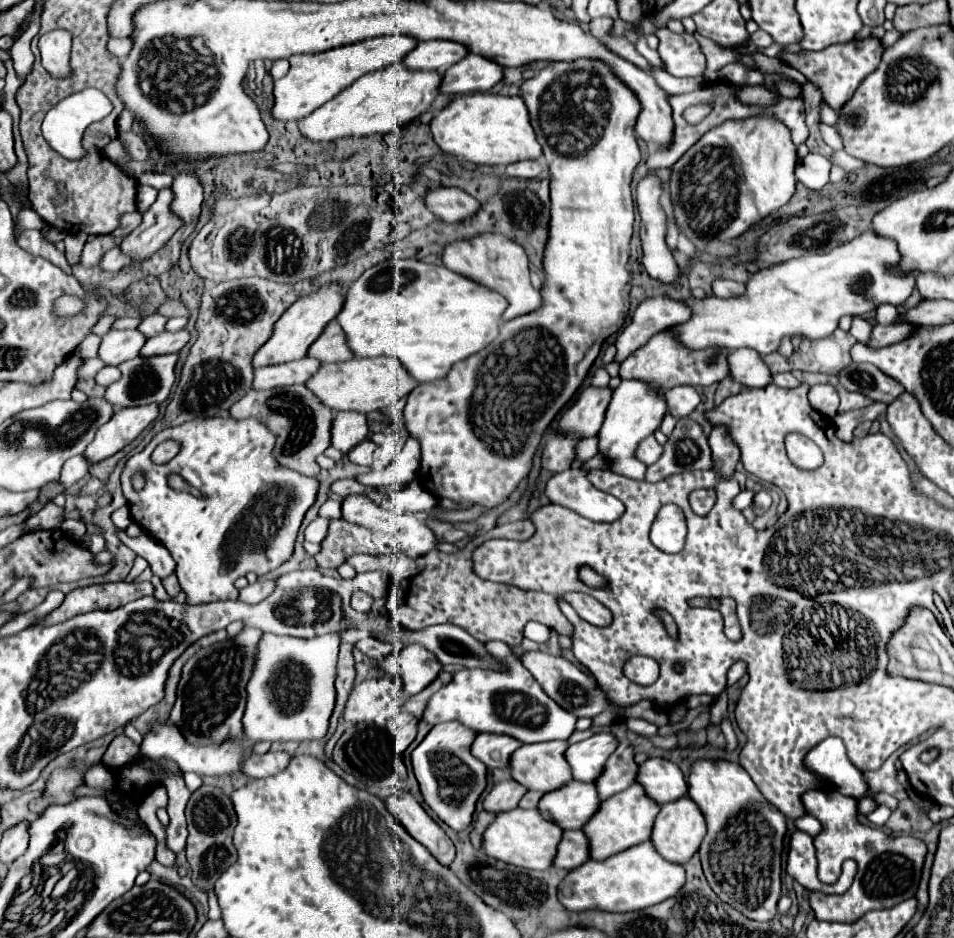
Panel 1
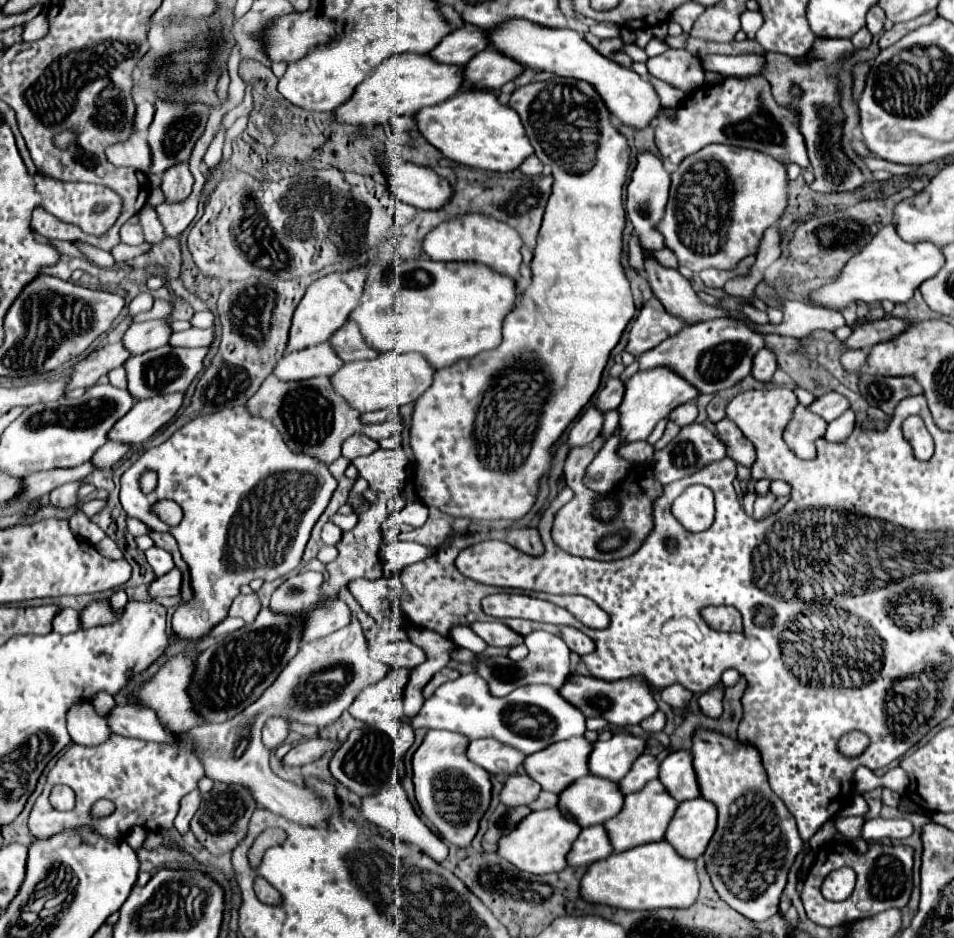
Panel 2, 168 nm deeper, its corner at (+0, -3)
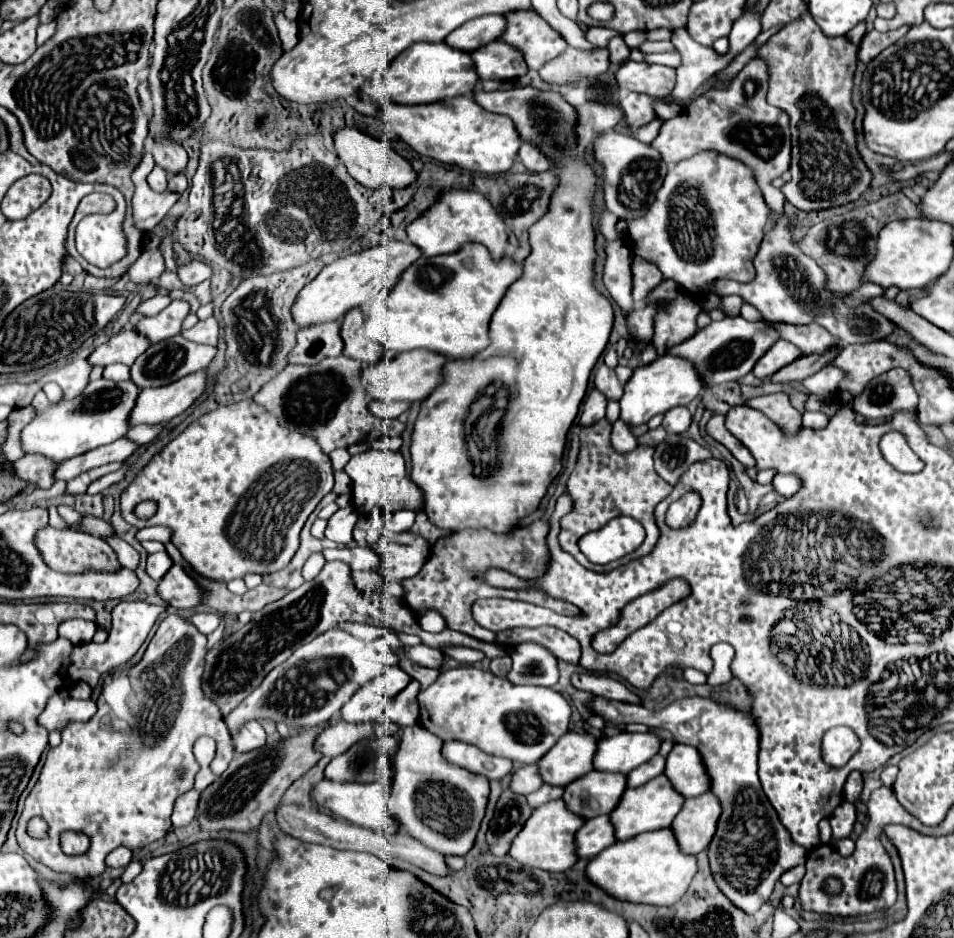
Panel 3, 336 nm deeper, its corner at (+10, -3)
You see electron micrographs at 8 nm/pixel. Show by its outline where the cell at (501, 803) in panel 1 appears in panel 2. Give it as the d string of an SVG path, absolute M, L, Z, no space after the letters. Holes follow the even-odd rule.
M525 773L509 775L499 793L499 801L507 807L519 807L519 805L529 805L533 799L537 799L539 793L541 793L541 787Z

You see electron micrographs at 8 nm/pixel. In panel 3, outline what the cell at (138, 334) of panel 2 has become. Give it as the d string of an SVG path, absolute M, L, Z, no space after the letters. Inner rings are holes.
M175 299L159 315L141 319L135 329L139 333L143 333L147 339L151 339L151 343L157 343L157 341L163 341L163 339L169 339L169 337L177 335L181 331L183 319L187 315L189 315L189 303L181 301L181 299Z

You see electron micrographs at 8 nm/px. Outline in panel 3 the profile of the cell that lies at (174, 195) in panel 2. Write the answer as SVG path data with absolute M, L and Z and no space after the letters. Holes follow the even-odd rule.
M153 139L151 153L159 167L167 169L167 173L179 173L187 165L187 153L181 143L169 143L169 139Z

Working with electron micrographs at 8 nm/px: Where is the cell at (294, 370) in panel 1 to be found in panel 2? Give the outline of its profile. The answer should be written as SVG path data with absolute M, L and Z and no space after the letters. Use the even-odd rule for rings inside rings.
M325 341L317 347L309 347L297 353L291 353L273 369L273 375L283 381L303 381L319 375L333 375L343 361L333 353L331 345Z

